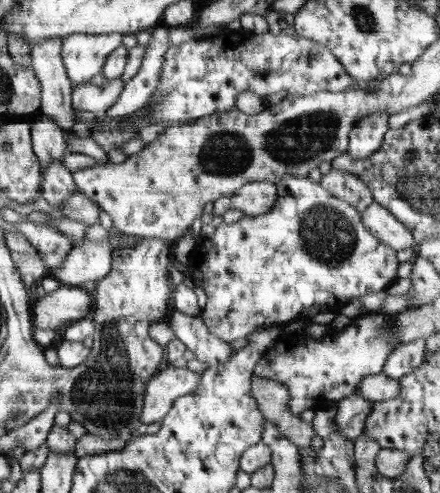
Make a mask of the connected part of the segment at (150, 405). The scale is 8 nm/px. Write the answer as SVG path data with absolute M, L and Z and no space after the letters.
M164 366L148 384L140 420L145 426L161 421L182 395L193 392L201 382L201 374L185 368Z

